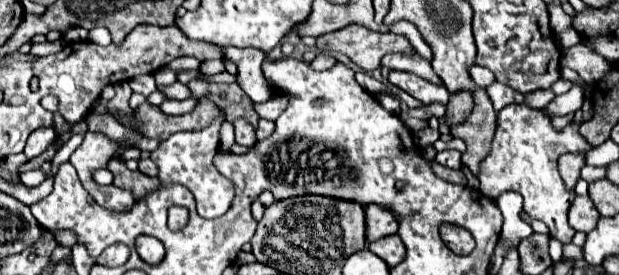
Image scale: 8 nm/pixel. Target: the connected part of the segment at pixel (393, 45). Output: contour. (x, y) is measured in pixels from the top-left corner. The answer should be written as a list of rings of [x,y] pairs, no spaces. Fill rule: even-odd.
[[[350,24],[348,28],[324,34],[318,38],[316,48],[320,52],[324,50],[336,50],[346,54],[356,66],[370,72],[380,68],[380,60],[388,52],[408,52],[410,44],[406,38],[396,34],[378,34],[364,26]]]

